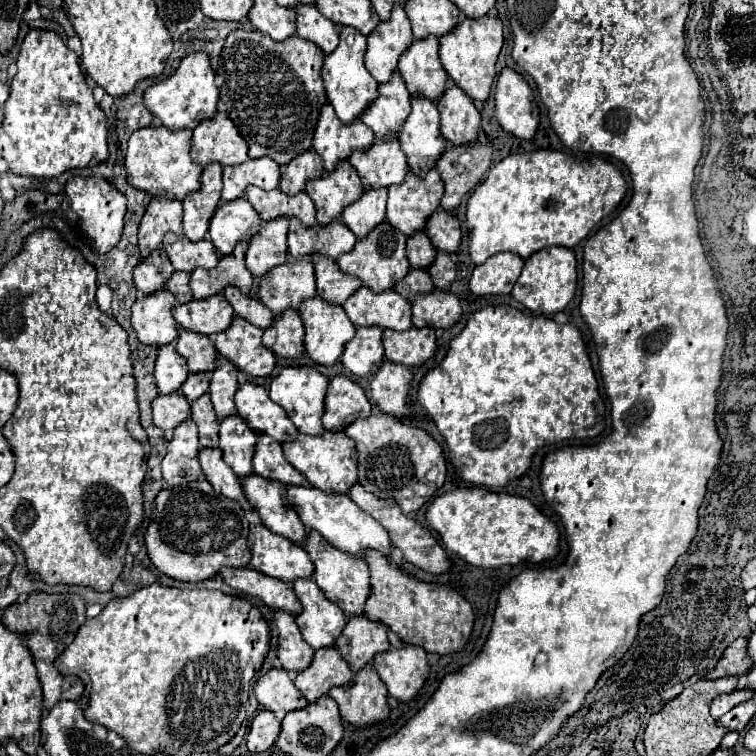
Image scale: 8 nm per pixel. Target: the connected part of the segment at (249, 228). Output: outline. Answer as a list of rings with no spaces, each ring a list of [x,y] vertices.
[[[238,198],[218,206],[214,218],[210,220],[208,238],[220,256],[228,256],[238,242],[248,242],[254,234],[258,234],[260,226],[262,220],[258,212],[246,198]]]

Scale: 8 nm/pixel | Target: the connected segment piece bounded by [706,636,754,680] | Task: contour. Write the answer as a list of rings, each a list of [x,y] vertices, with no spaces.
[[[740,636],[726,648],[718,666],[710,674],[706,674],[706,680],[712,680],[712,678],[718,680],[724,676],[744,676],[752,664],[754,662],[746,650],[746,636]]]

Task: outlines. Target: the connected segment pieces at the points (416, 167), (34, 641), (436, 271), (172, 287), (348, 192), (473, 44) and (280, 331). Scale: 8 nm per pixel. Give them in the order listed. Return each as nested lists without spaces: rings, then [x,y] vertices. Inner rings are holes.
[[[412,98],[412,112],[400,130],[398,142],[414,174],[426,176],[434,168],[440,154],[448,148],[446,138],[440,134],[440,114],[434,102]]]
[[[32,594],[20,606],[12,604],[4,610],[2,624],[16,634],[26,636],[26,646],[34,658],[34,666],[38,670],[38,680],[44,690],[44,710],[50,710],[54,702],[60,700],[80,700],[84,686],[82,680],[72,680],[72,676],[62,676],[54,668],[54,658],[62,654],[62,650],[74,640],[78,628],[84,624],[84,600],[78,594]]]
[[[438,252],[434,264],[428,268],[428,274],[438,290],[448,290],[456,278],[456,264],[452,262],[452,258],[448,254]]]
[[[174,272],[172,278],[166,282],[166,290],[170,290],[180,304],[186,304],[194,300],[192,290],[190,290],[190,274],[186,272]]]
[[[338,162],[336,170],[324,174],[320,180],[310,180],[306,184],[306,194],[316,206],[316,220],[320,226],[334,222],[342,216],[342,210],[354,204],[364,192],[358,172],[350,162]]]
[[[462,16],[462,22],[446,36],[440,38],[440,60],[458,88],[466,92],[468,98],[486,102],[490,96],[492,82],[496,78],[496,60],[502,50],[502,22],[492,16],[470,20]]]
[[[286,310],[274,326],[264,330],[264,346],[280,358],[300,358],[304,354],[304,324],[296,310]]]

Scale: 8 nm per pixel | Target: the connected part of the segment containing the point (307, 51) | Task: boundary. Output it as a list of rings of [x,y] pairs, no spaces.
[[[236,30],[226,38],[226,46],[220,54],[220,68],[216,70],[216,82],[220,88],[220,100],[228,108],[228,118],[236,124],[238,132],[248,142],[250,158],[268,156],[274,162],[286,166],[286,162],[290,162],[294,156],[312,148],[320,108],[328,102],[322,84],[322,62],[324,52],[298,36],[284,42],[274,42],[260,30]]]

